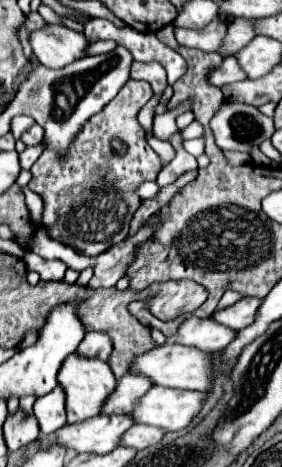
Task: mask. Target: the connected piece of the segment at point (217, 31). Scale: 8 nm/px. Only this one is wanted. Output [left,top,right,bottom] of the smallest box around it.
[175,17,226,52]

